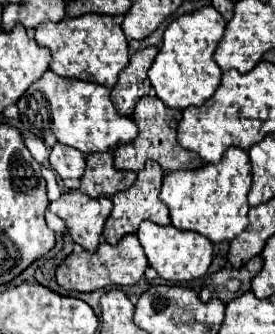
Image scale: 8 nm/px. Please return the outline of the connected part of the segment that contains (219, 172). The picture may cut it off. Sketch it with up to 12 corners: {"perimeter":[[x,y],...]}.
{"perimeter":[[248,152],[164,174],[172,224],[210,242],[248,226]]}

